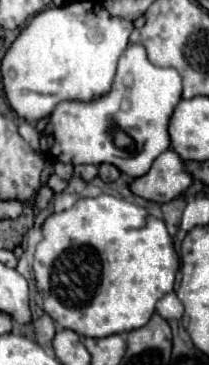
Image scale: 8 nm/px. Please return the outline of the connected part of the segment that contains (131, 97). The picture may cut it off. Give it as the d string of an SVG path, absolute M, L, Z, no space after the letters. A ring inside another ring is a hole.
M129 45L125 49L125 53L119 59L119 73L117 79L113 81L113 87L107 95L97 97L89 103L79 103L79 101L63 101L55 107L55 111L51 113L43 135L47 137L49 143L49 153L53 161L61 161L61 163L71 163L71 165L83 165L83 163L93 163L93 165L101 165L101 163L111 163L115 165L121 173L129 175L129 177L141 177L149 171L149 167L153 165L153 161L171 147L171 139L169 139L169 119L173 115L175 105L181 101L181 75L177 69L173 67L157 67L153 63L149 63L147 55L145 55L145 47L143 45ZM113 131L123 131L131 137L133 141L133 155L127 155L125 149L117 149L113 143Z

